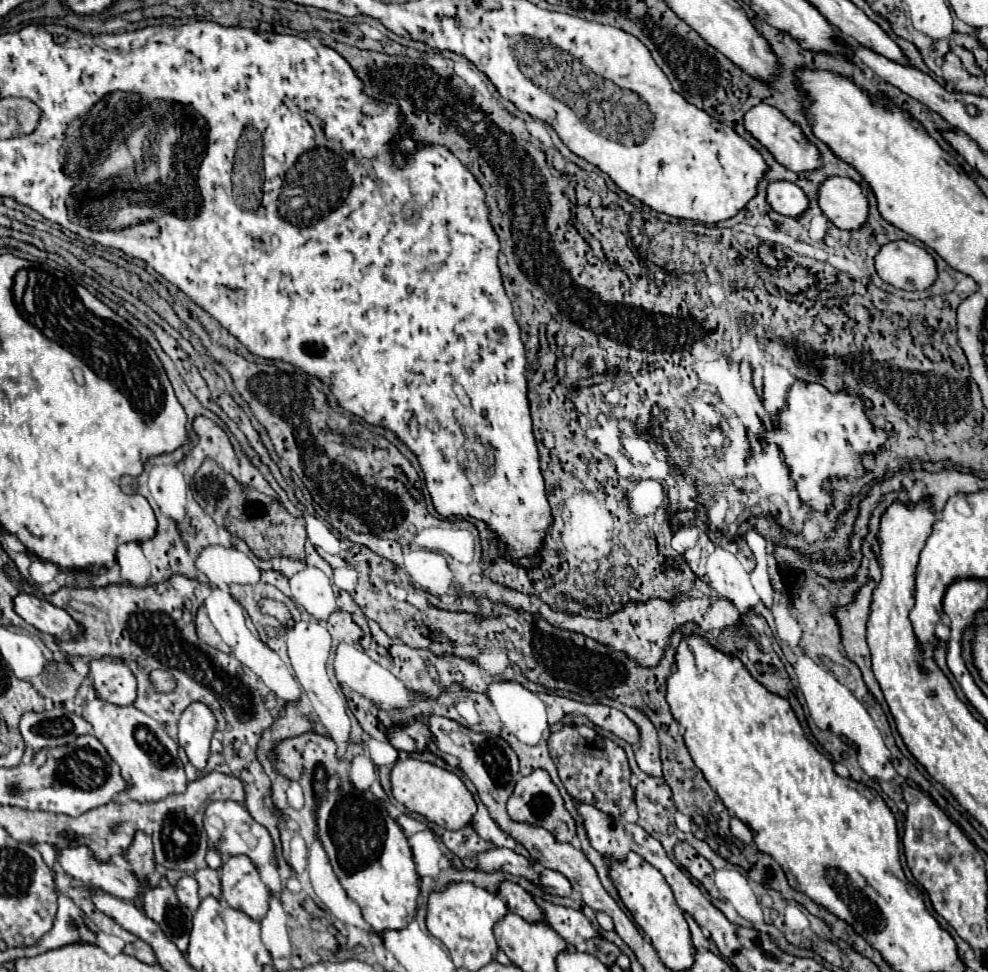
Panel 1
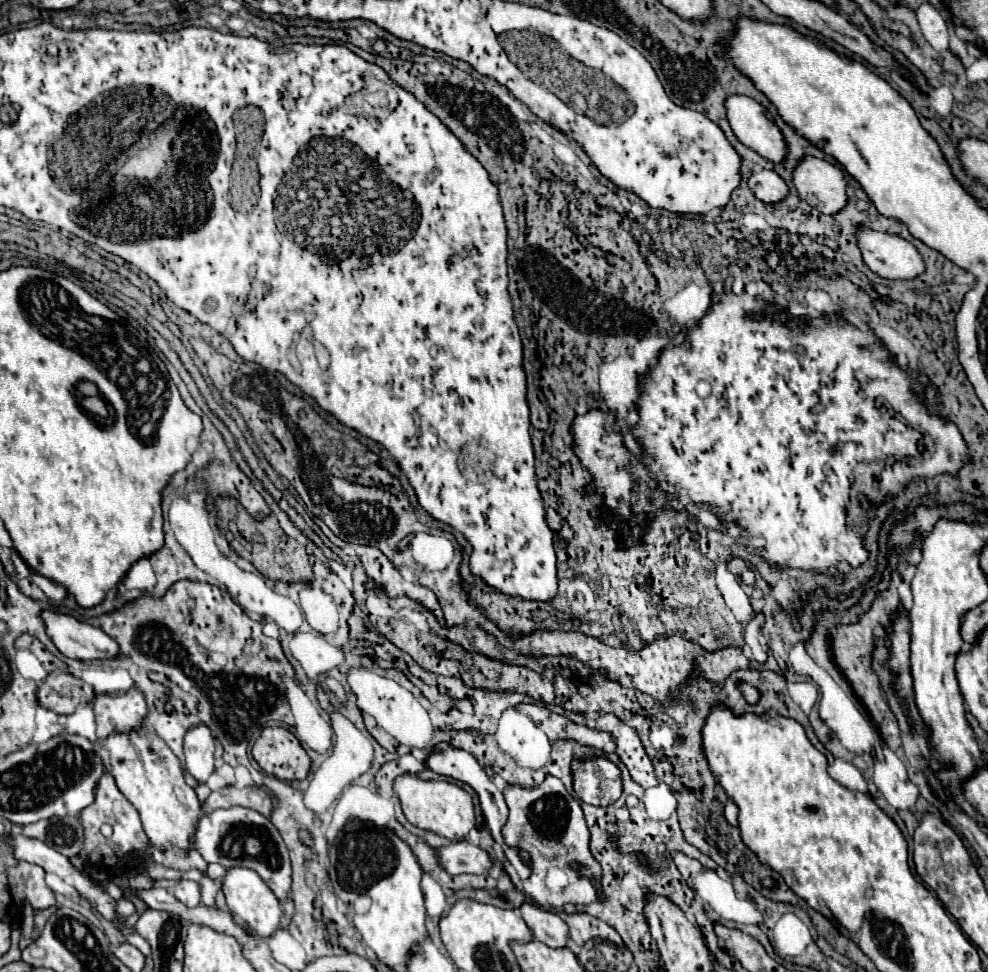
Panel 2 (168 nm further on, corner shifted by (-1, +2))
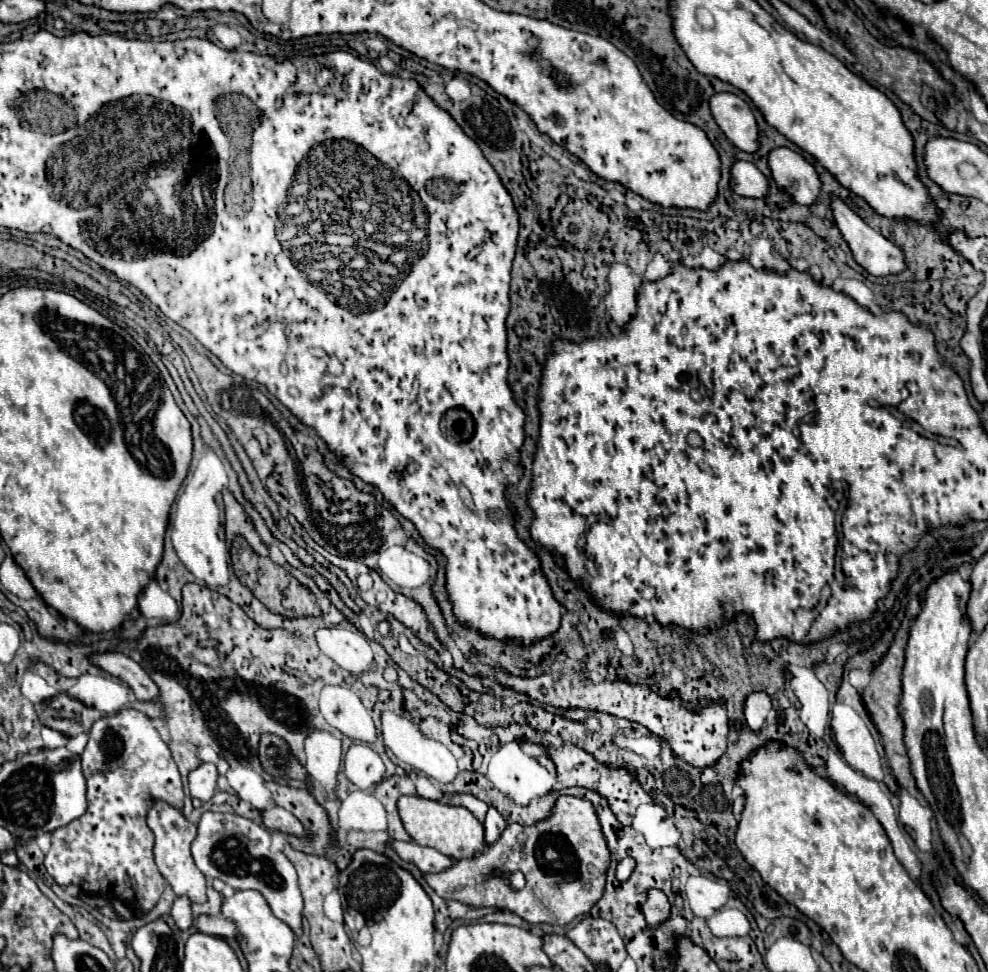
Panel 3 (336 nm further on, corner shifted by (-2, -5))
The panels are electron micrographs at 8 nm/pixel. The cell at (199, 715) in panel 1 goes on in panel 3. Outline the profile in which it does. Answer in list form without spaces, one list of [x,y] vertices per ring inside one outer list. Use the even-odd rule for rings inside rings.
[[[200,763],[188,775],[190,795],[198,797],[200,801],[208,801],[216,793],[216,779],[218,779],[216,765],[214,763]]]

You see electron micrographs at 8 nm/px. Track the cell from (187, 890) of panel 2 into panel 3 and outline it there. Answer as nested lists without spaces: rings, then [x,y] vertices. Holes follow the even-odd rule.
[[[182,895],[182,897],[176,897],[176,901],[174,901],[174,905],[172,905],[172,911],[170,911],[170,915],[174,917],[174,921],[176,921],[176,925],[180,927],[180,929],[188,929],[190,925],[192,925],[192,911],[190,911],[190,899],[186,897],[186,895]]]

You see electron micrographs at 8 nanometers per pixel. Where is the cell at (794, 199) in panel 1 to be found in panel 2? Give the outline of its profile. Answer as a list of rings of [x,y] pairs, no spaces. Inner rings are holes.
[[[755,170],[749,176],[747,186],[761,202],[767,202],[767,204],[779,202],[783,200],[783,196],[787,196],[787,184],[773,170]]]

